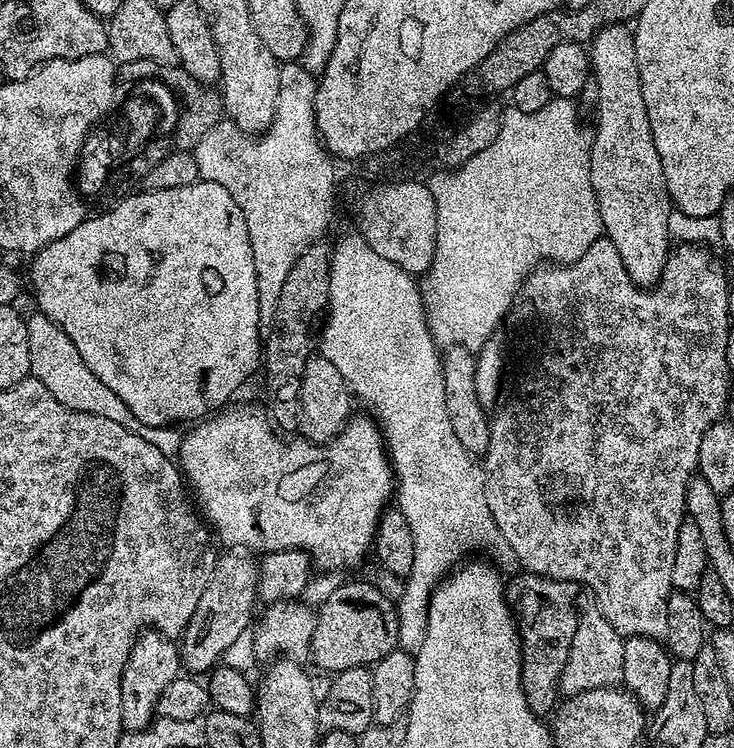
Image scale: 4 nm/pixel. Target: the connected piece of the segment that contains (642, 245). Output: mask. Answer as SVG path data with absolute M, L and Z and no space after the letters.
M607 24L602 30L598 30L596 37L590 41L590 72L594 77L594 88L596 84L596 132L594 128L594 131L591 133L590 182L594 186L598 210L604 223L603 235L610 242L614 242L614 250L618 250L618 254L622 254L622 266L626 266L626 274L630 274L633 282L640 288L652 288L662 278L662 270L666 266L670 255L670 247L668 248L668 244L670 245L668 223L670 222L670 214L674 211L674 205L668 193L662 162L658 158L658 150L654 146L654 134L650 130L650 114L646 114L646 98L642 98L642 78L638 74L636 37L633 29L628 24Z

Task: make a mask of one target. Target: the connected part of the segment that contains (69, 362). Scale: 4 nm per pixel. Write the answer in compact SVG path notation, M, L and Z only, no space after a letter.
M36 310L33 313L33 316L27 317L31 375L42 382L42 386L46 386L46 390L50 390L50 394L54 394L58 402L62 402L62 406L86 414L98 414L98 418L110 418L110 422L126 426L126 430L138 434L138 438L146 438L150 446L158 446L162 454L175 457L179 453L182 436L181 433L176 433L179 431L175 427L159 428L138 422L138 418L130 414L126 402L122 402L122 398L118 398L118 394L114 394L110 386L105 386L102 378L98 378L94 370L86 366L86 362L82 362L82 354L78 354L78 346L70 342L66 330L62 330L62 326L55 324L45 312Z

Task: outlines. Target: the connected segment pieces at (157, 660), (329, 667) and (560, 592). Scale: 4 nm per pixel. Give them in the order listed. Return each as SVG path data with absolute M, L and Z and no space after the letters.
M155 630L141 635L135 646L122 676L122 722L124 731L137 732L148 727L157 719L160 699L170 682L181 675L180 649L167 636L161 636Z
M352 580L349 584L340 584L328 596L328 601L321 606L320 612L315 613L316 629L312 635L310 660L313 660L320 668L325 668L328 674L335 674L351 668L367 668L374 666L386 654L397 651L398 638L398 614L396 605L390 599L387 600L378 589L364 580Z
M535 574L523 575L507 581L506 595L520 629L520 677L524 693L532 713L544 718L558 704L560 675L566 666L580 621L576 599L582 588L574 580L549 580Z

